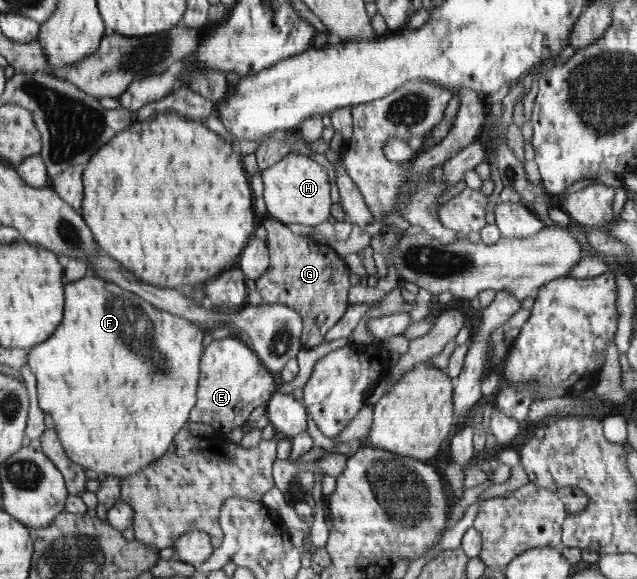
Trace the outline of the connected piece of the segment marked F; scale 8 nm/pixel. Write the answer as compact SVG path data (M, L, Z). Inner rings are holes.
M87 273L84 278L77 282L64 282L64 310L61 323L55 328L52 337L33 346L27 351L28 364L36 377L38 404L40 408L51 415L54 430L57 432L59 441L65 450L67 457L73 463L81 465L85 470L95 471L99 474L107 474L108 477L117 476L125 479L127 476L136 475L153 461L159 461L169 449L173 438L185 427L190 419L190 411L197 401L197 388L200 376L200 359L203 353L203 337L207 331L197 326L180 315L159 311L154 305L135 295L132 291L123 289L110 281L104 283L98 280L93 273Z

